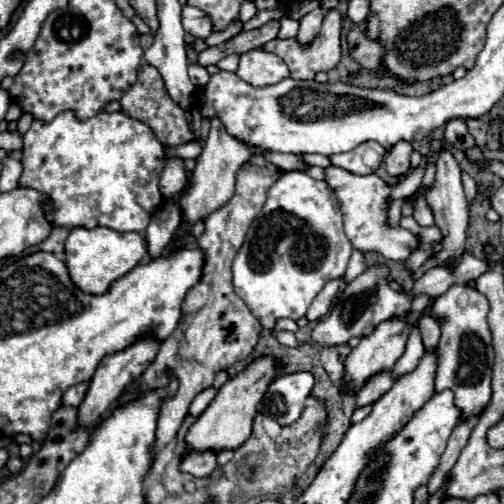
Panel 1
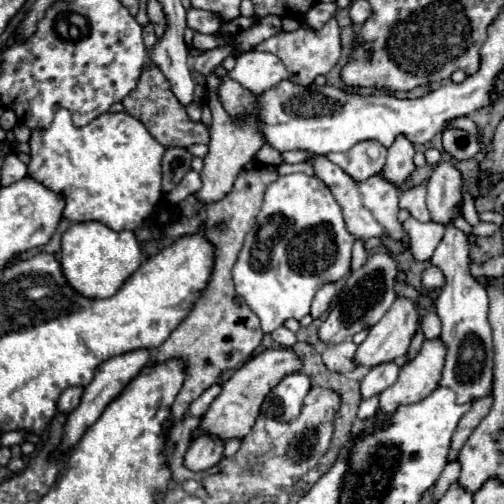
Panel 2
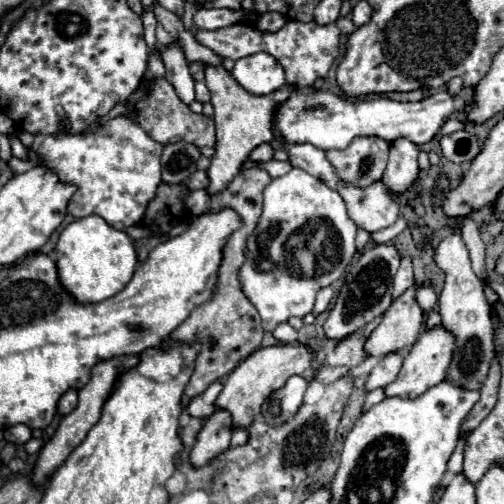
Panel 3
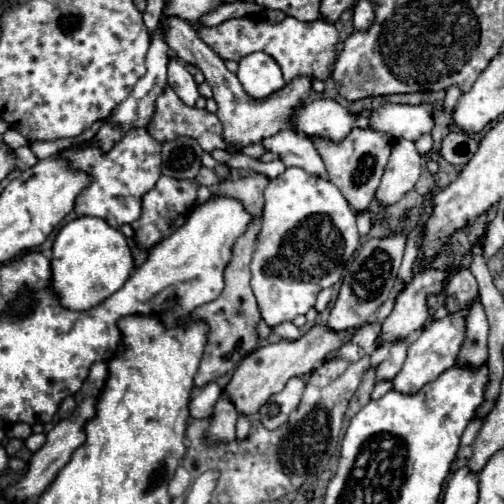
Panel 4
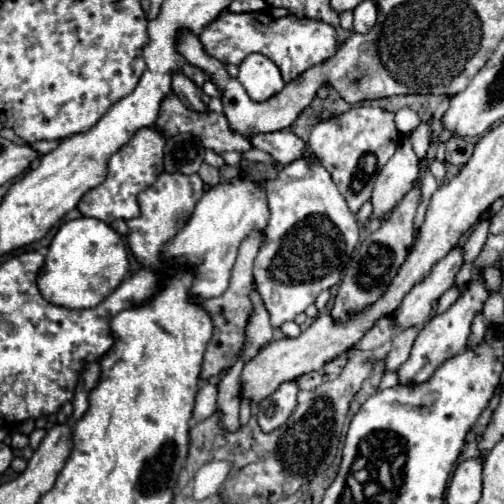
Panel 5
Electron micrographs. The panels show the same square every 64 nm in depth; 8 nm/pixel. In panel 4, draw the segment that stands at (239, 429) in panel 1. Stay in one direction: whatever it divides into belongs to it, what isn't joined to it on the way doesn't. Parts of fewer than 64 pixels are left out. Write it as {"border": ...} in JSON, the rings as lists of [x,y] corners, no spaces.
{"border":[[[314,326],[298,340],[280,340],[276,344],[256,348],[256,352],[250,352],[234,370],[230,382],[224,388],[224,394],[236,406],[238,414],[252,416],[272,394],[280,392],[292,376],[302,376],[316,370],[322,362],[332,358],[348,338],[350,332],[328,332],[328,326]]]}

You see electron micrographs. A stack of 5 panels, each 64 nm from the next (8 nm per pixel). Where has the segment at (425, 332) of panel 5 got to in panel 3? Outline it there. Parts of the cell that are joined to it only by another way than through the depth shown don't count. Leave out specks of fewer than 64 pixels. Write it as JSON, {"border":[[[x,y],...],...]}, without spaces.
{"border":[[[442,326],[426,330],[420,334],[420,338],[416,340],[416,344],[412,346],[412,350],[408,352],[408,356],[402,362],[402,370],[396,378],[396,382],[392,382],[388,388],[384,388],[386,396],[396,396],[396,398],[418,398],[422,396],[428,388],[440,384],[444,380],[444,372],[448,370],[448,364],[452,362],[452,348],[454,348],[454,340],[450,332],[444,332]]]}

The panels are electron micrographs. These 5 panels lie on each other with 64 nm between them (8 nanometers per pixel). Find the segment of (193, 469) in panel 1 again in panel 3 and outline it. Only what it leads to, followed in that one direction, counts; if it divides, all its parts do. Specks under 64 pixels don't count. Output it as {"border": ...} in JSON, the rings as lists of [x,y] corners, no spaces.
{"border":[[[216,410],[200,430],[196,444],[190,452],[190,464],[194,468],[210,464],[216,456],[220,456],[230,446],[230,414],[226,410]]]}

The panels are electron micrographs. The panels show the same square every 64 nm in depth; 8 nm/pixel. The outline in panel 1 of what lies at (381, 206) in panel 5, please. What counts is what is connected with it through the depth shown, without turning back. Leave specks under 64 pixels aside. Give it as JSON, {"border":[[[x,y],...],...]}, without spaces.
{"border":[[[398,142],[392,146],[392,150],[386,154],[386,170],[392,176],[404,176],[410,170],[410,154],[412,144],[410,142]]]}

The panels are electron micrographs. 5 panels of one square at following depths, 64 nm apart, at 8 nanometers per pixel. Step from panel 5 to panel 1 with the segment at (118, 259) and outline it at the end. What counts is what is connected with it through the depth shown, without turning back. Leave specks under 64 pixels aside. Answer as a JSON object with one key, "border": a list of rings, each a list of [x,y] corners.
{"border":[[[72,228],[70,236],[66,240],[66,266],[70,270],[72,282],[88,294],[104,294],[110,284],[128,274],[140,260],[148,254],[146,238],[138,232],[116,232],[110,228]]]}

